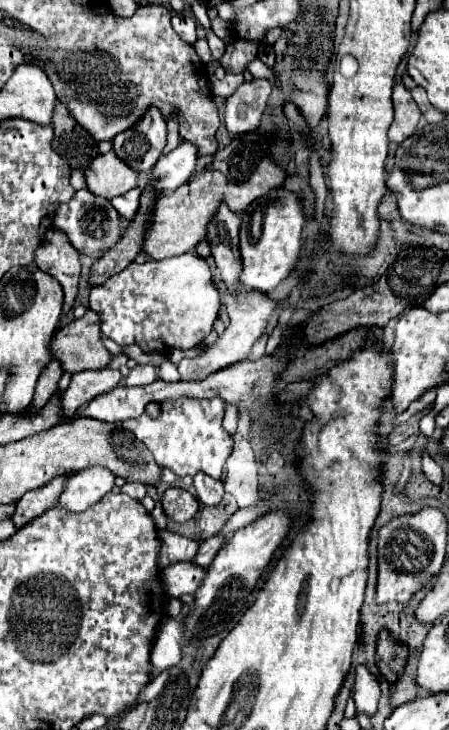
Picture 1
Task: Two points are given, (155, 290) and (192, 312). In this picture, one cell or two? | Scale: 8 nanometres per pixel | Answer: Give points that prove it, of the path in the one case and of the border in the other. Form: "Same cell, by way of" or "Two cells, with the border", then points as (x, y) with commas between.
Same cell, by way of (193, 310)

